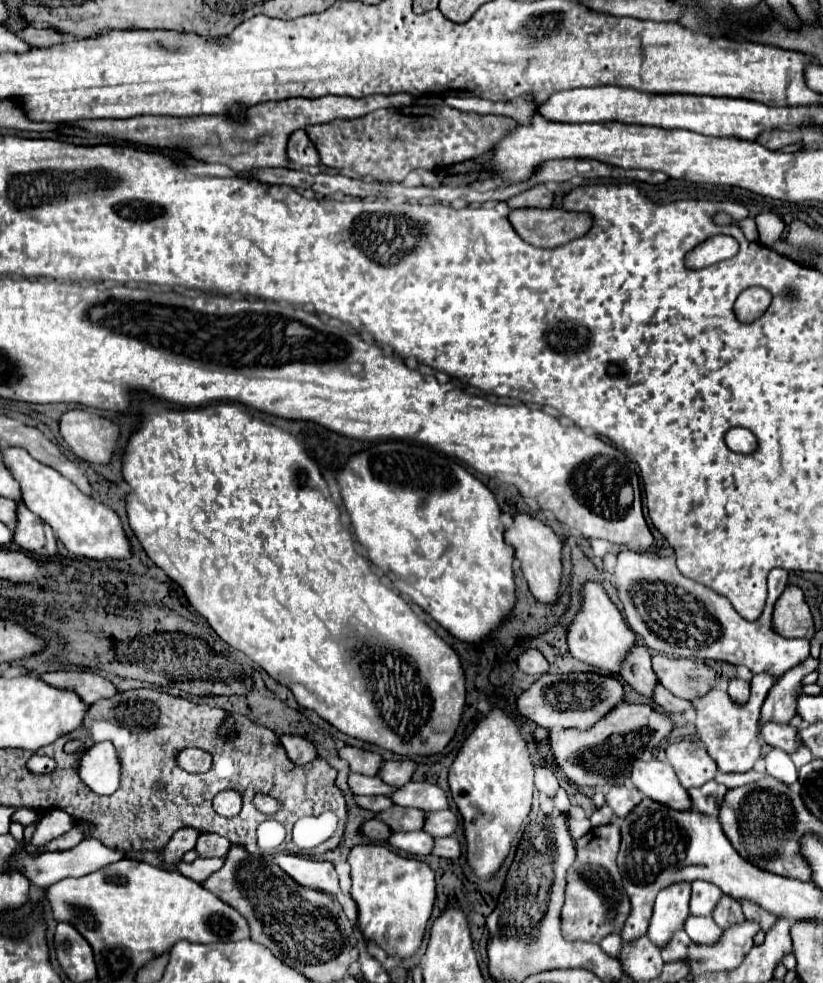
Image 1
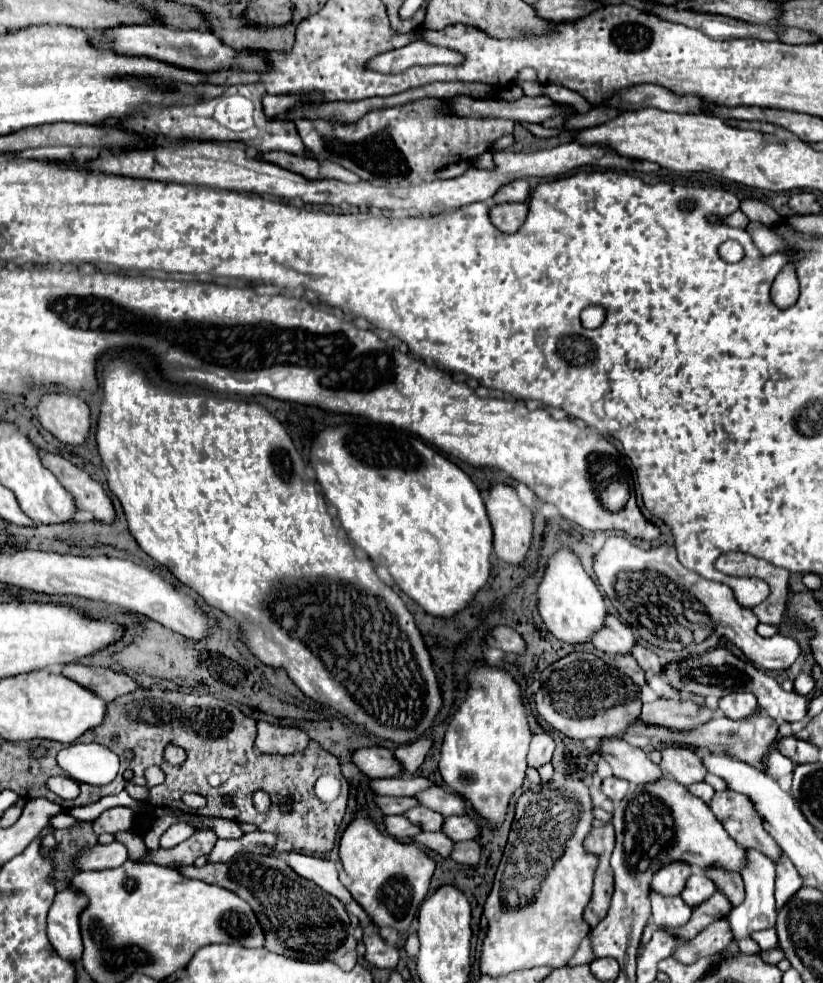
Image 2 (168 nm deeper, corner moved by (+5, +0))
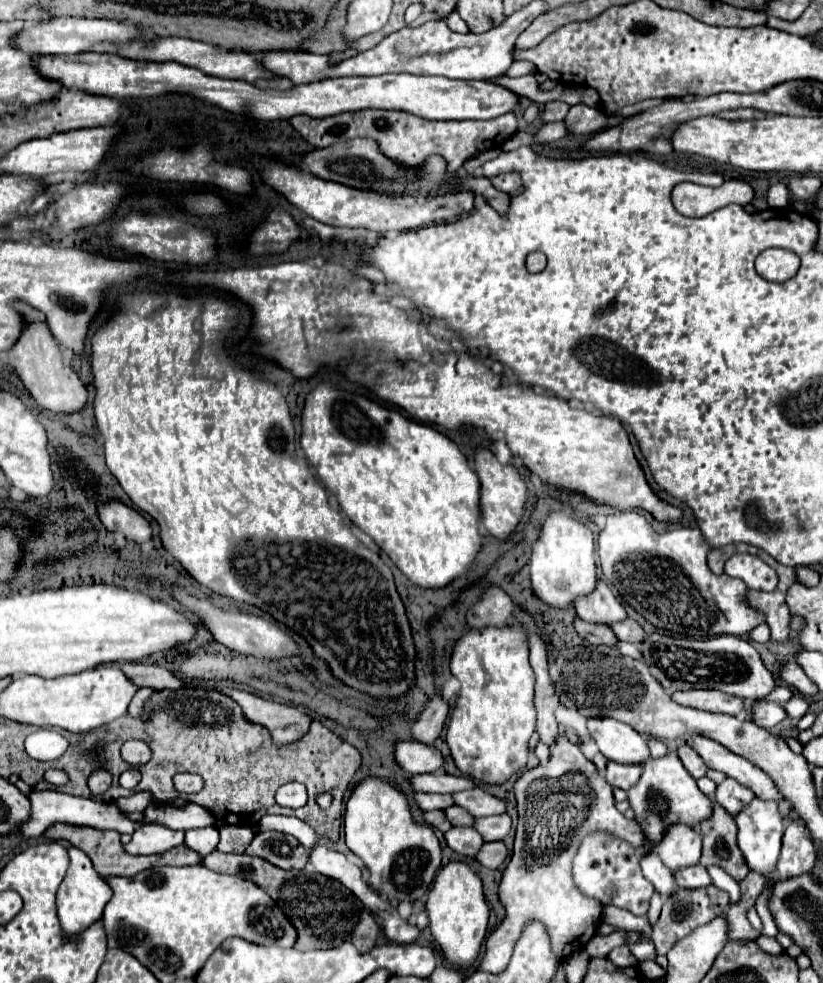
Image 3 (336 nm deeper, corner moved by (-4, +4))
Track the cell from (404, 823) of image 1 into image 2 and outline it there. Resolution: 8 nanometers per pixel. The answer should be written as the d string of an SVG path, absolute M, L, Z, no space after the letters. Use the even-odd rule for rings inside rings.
M416 806L414 810L408 810L404 816L410 818L410 822L418 822L422 830L430 830L430 832L442 830L442 824L444 824L444 816L426 806Z

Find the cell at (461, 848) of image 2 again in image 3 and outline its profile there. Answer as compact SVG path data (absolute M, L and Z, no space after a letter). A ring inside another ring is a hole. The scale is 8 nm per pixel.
M485 842L475 856L475 860L487 868L499 868L507 858L507 848L503 842Z

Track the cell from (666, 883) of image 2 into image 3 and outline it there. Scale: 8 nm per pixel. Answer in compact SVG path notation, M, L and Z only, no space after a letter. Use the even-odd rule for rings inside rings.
M671 826L667 830L667 836L661 840L659 848L659 858L661 862L671 870L687 868L699 864L701 858L701 834L695 828L689 826Z

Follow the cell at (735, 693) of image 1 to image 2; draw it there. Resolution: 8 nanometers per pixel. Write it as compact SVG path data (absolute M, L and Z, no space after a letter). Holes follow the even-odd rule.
M742 692L742 694L730 694L728 698L722 698L718 702L718 708L722 710L722 714L726 718L742 720L742 718L752 716L758 710L758 702L756 702L754 694Z

